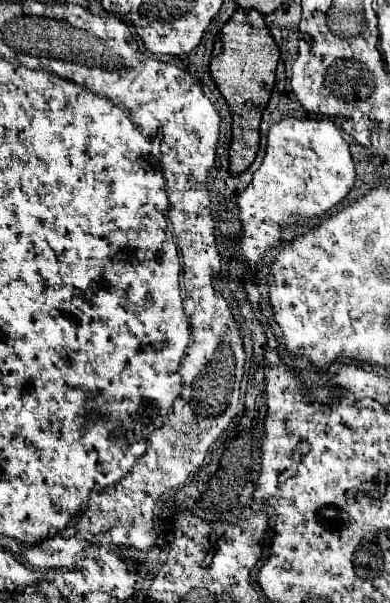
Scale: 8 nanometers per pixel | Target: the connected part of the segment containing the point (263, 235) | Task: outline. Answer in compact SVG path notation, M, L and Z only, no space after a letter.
M282 118L268 130L266 156L254 172L252 182L238 198L242 222L242 258L252 270L264 252L280 244L280 228L298 218L316 218L338 206L354 186L356 170L348 144L330 120Z

